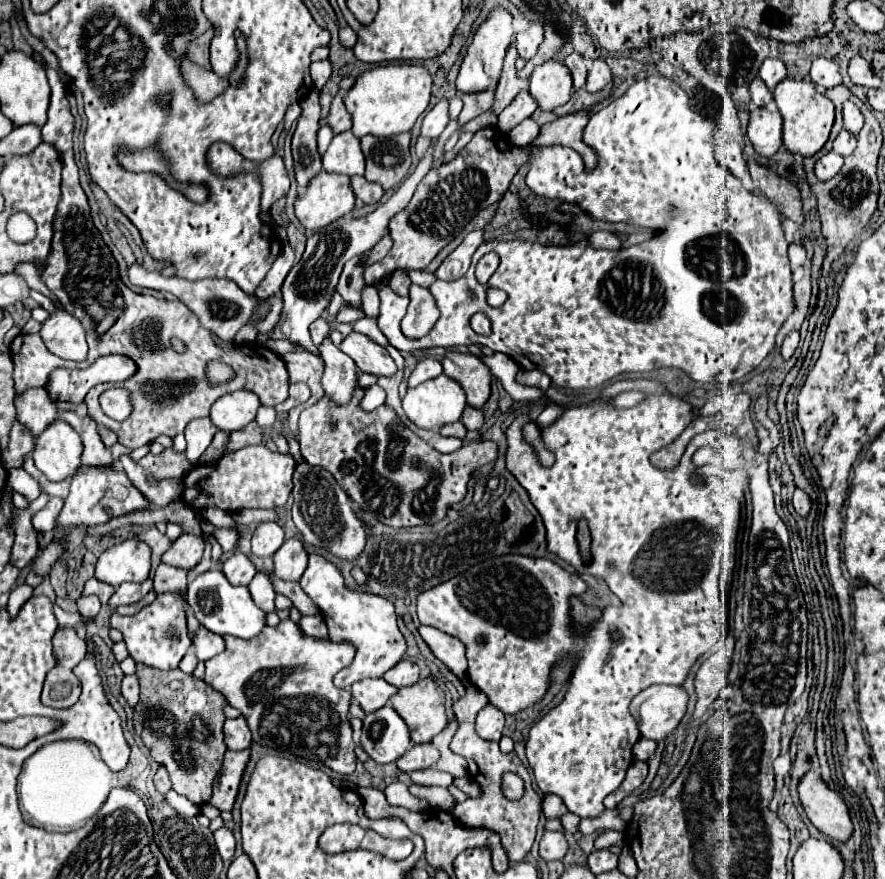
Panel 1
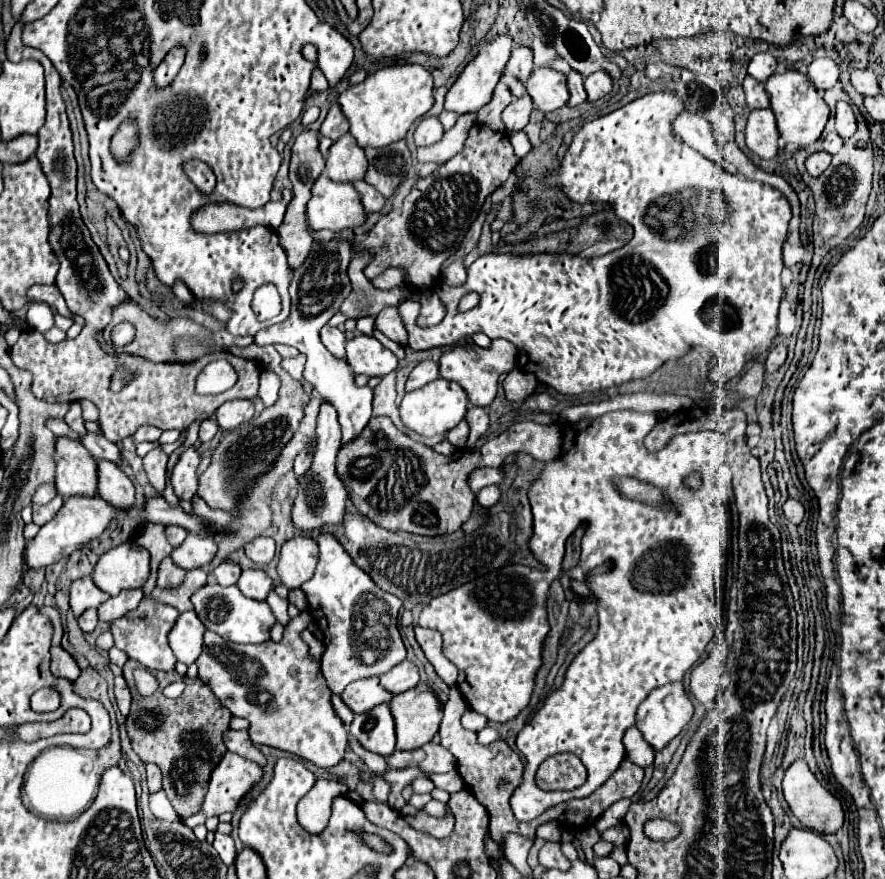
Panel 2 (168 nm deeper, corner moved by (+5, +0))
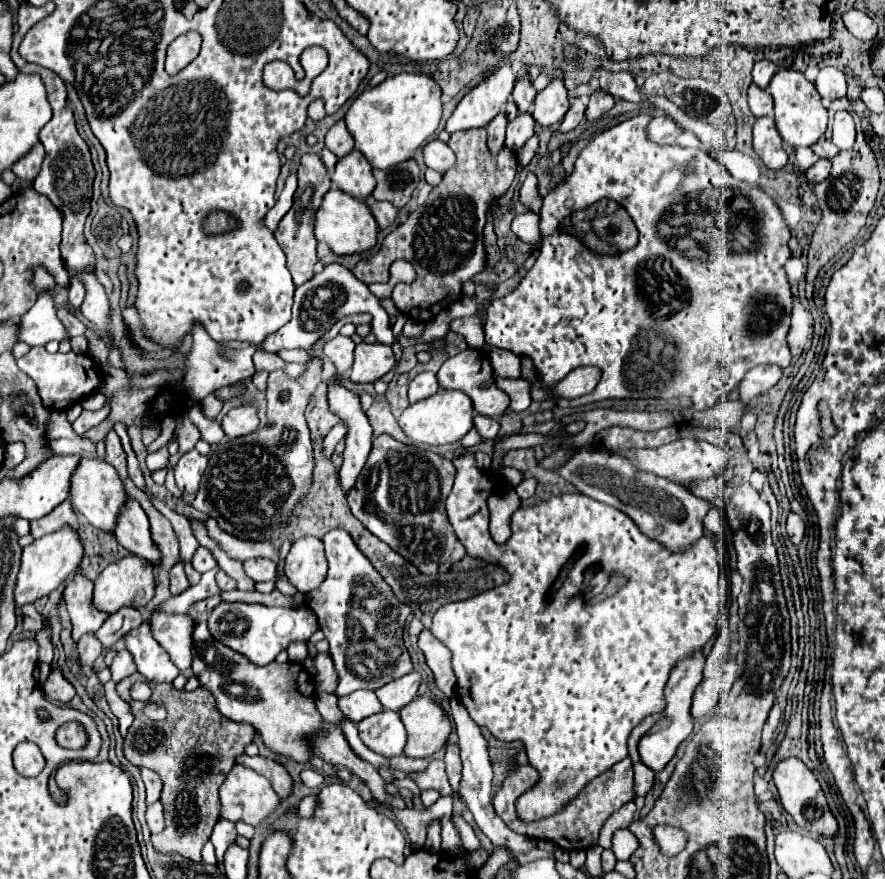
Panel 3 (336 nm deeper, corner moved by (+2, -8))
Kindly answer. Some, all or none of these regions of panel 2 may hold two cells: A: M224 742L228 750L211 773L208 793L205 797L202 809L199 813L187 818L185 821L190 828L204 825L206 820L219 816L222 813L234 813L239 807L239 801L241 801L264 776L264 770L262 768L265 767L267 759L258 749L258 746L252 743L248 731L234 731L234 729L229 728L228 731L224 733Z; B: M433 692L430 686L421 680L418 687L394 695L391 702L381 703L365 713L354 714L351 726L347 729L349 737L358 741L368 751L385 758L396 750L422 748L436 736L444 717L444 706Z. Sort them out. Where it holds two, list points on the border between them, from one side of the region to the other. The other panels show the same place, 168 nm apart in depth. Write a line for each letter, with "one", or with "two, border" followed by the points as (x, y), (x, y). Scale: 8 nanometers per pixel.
A: two, border (228, 750), (253, 760), (262, 767)
B: two, border (388, 702), (387, 704), (394, 722), (396, 749)

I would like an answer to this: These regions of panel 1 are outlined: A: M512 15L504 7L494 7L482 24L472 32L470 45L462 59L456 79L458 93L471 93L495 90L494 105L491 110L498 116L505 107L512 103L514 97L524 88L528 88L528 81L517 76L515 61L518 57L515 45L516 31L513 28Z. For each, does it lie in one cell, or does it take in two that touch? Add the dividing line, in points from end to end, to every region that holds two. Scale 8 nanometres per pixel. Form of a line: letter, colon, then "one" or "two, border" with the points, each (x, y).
A: two, border (514, 42), (505, 50), (495, 89)

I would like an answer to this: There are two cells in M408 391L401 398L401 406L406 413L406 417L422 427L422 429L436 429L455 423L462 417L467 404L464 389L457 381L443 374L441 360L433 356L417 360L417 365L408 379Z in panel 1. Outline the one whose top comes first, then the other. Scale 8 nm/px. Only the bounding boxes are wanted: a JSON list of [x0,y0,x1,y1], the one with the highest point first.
[[408,356,443,388],[401,374,466,429]]

